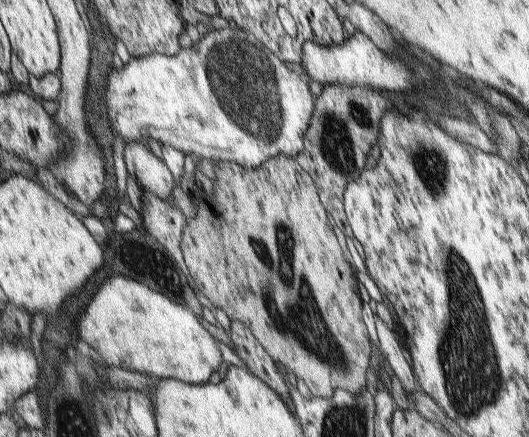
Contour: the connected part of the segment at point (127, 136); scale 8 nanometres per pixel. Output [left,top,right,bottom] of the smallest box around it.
[106,27,314,169]

